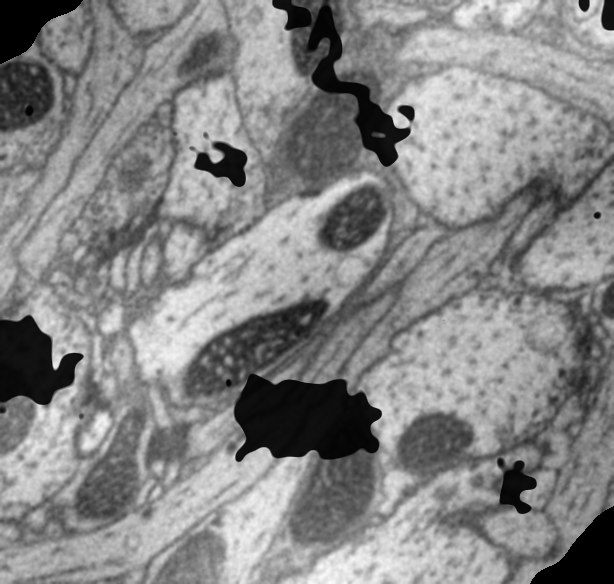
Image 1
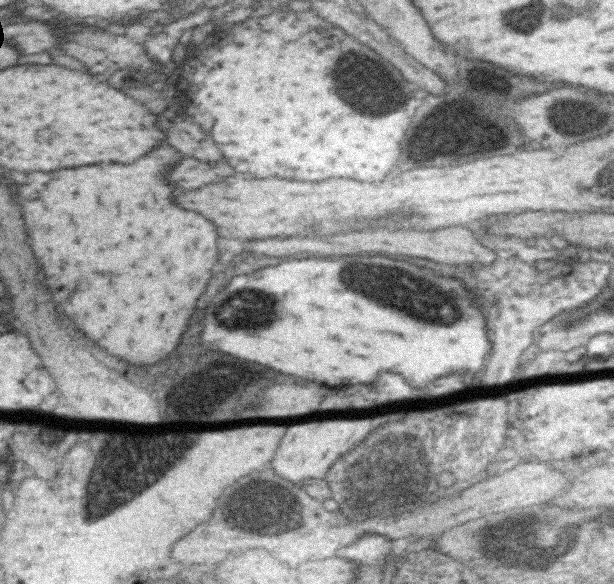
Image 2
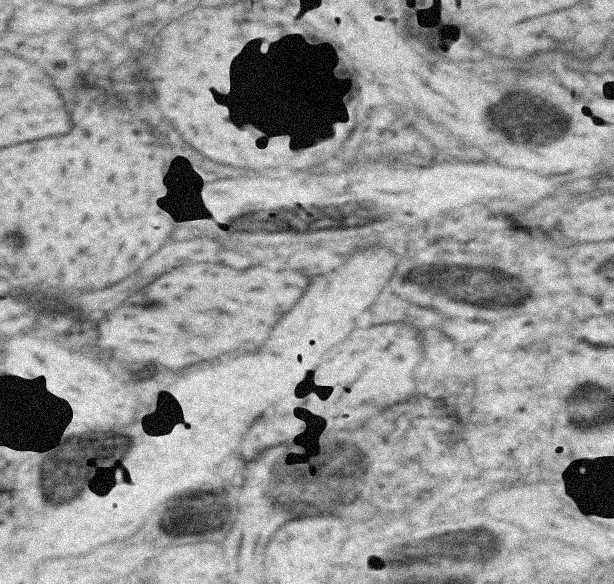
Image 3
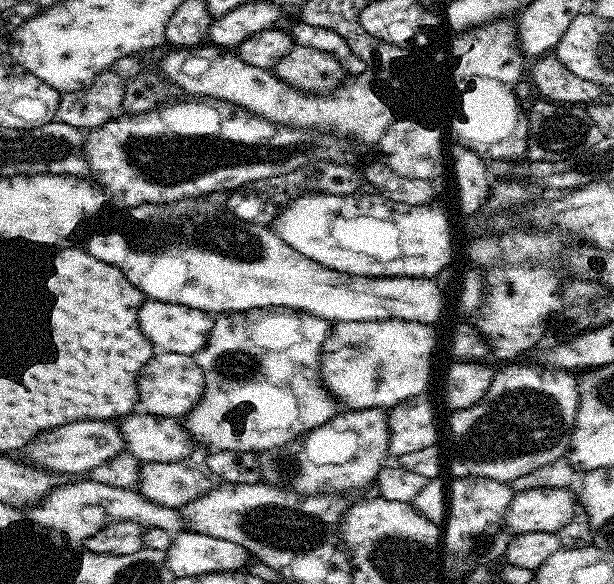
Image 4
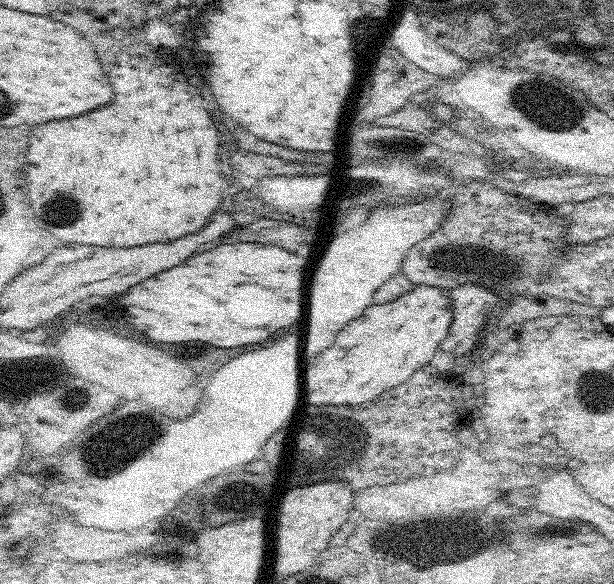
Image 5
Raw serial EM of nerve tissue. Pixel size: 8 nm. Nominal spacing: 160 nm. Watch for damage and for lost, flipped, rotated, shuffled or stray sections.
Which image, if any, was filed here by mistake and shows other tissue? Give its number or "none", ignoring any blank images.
4

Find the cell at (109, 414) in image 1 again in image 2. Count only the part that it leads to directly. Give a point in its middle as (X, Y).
(608, 344)

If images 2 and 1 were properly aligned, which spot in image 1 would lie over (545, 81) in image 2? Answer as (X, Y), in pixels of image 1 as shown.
(320, 577)

